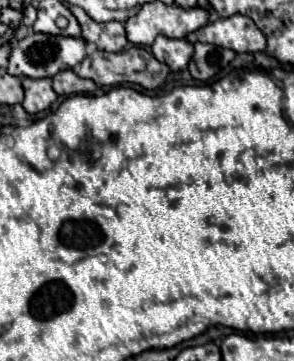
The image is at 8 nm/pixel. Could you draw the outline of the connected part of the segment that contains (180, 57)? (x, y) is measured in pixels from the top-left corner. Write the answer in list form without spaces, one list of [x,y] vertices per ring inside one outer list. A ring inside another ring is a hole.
[[[158,36],[152,44],[152,54],[160,62],[168,64],[168,68],[172,72],[182,72],[182,70],[188,68],[188,62],[194,56],[194,46],[190,42],[186,42],[184,38],[172,40],[172,38],[166,38],[166,36]]]

